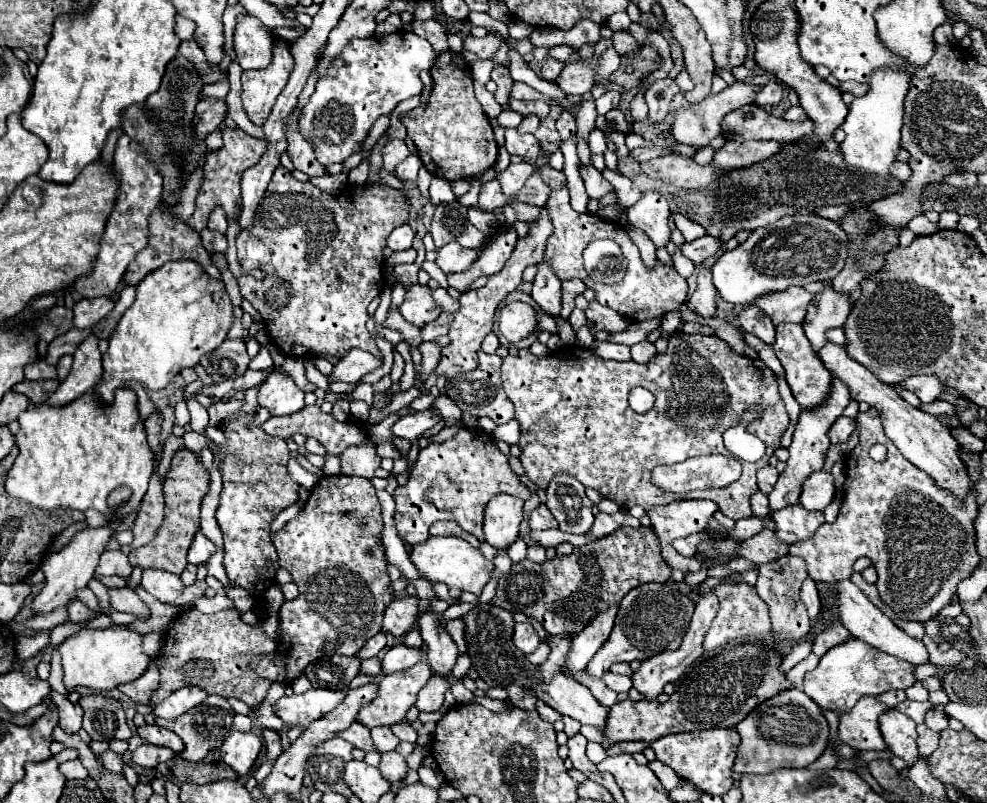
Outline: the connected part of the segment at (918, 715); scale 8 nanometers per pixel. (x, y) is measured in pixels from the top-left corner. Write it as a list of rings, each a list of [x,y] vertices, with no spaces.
[[[910,699],[902,701],[900,705],[896,705],[896,709],[898,709],[900,713],[908,715],[908,717],[914,719],[916,723],[924,723],[924,715],[926,715],[926,711],[928,711],[930,707],[932,707],[930,701],[926,701],[926,703],[918,703],[918,701],[910,701]]]

